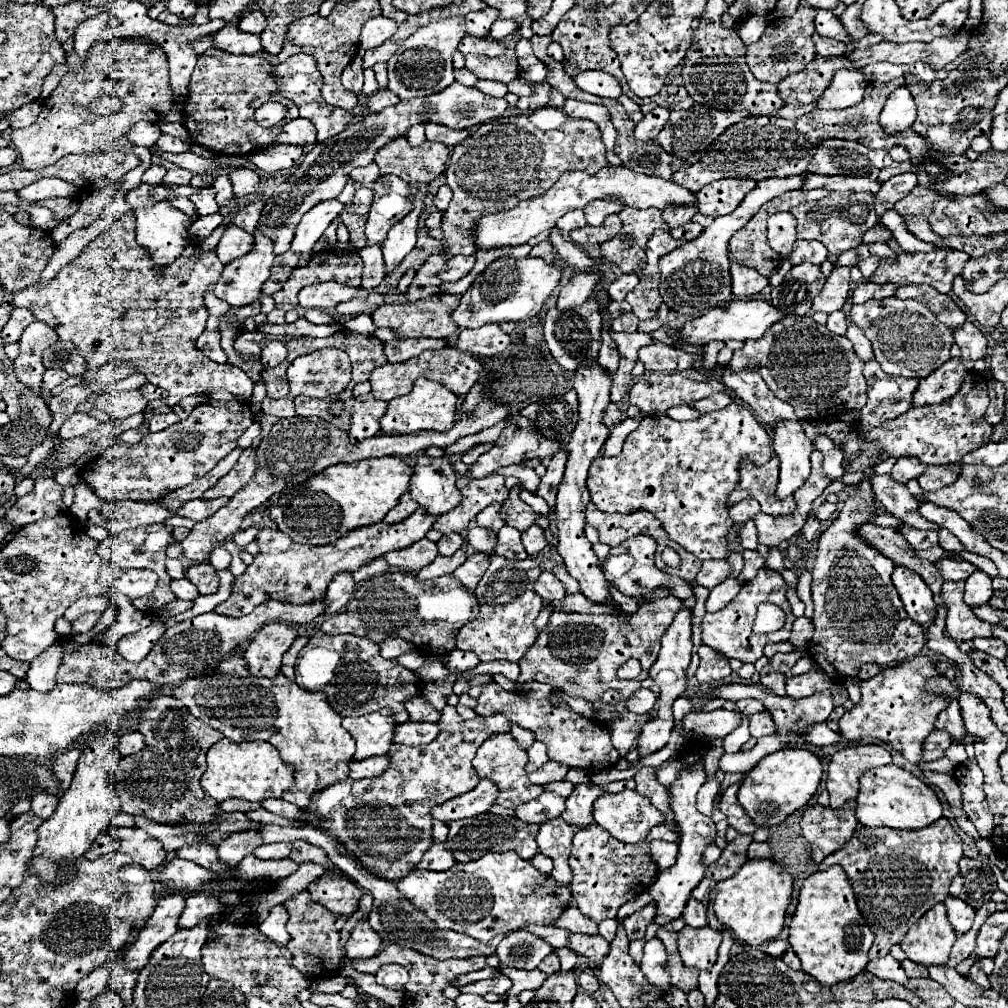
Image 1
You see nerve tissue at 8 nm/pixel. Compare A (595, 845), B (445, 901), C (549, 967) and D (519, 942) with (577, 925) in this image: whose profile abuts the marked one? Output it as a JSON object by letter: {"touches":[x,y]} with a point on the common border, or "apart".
{"A":{"touches":[585,915]},"B":{"touches":[560,914]},"C":"apart","D":"apart"}

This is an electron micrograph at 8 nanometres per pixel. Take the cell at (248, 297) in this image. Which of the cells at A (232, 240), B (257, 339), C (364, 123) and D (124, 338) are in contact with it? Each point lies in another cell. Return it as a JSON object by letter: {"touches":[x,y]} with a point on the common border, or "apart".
{"A":{"touches":[245,253]},"B":"apart","C":{"touches":[269,238]},"D":{"touches":[220,274]}}

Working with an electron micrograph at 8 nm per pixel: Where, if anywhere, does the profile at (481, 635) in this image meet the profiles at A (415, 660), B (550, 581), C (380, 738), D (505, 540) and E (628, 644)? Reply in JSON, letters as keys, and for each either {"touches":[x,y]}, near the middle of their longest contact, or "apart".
{"A":"apart","B":{"touches":[535,590]},"C":"apart","D":{"touches":[510,559]},"E":{"touches":[529,647]}}

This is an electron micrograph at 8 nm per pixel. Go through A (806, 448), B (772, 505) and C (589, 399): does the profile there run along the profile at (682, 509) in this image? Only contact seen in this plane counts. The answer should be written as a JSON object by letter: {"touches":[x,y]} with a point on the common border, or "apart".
{"A":{"touches":[770,443]},"B":{"touches":[738,473]},"C":{"touches":[587,476]}}

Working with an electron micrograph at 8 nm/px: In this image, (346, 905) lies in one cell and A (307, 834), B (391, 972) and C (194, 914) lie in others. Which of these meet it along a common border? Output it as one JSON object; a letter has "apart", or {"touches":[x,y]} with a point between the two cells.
{"A":{"touches":[349,878]},"B":"apart","C":"apart"}

